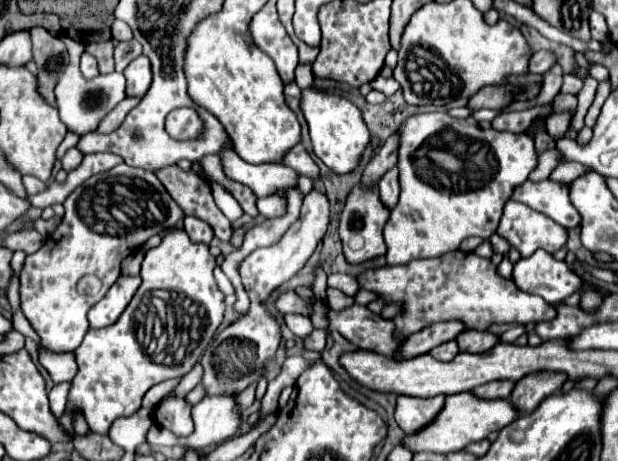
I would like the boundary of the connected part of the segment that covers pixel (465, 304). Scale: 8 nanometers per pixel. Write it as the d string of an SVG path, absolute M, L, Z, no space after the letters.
M451 251L437 259L417 259L401 267L369 269L357 281L361 289L377 291L387 303L403 303L403 313L393 319L397 333L403 335L411 335L427 325L449 319L461 319L469 329L487 329L491 323L527 325L555 317L555 309L547 301L523 293L513 281L499 277L491 259L465 251Z

